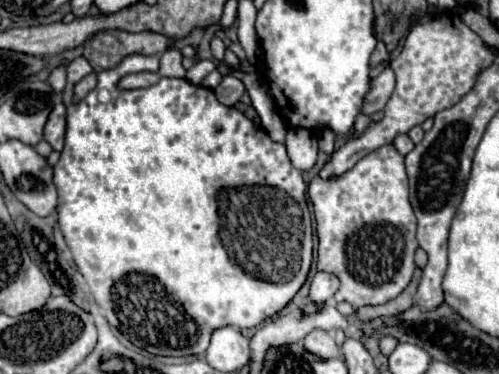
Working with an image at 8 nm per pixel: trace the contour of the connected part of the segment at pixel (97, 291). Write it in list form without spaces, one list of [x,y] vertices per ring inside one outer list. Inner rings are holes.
[[[132,54],[126,56],[116,68],[102,70],[96,74],[98,84],[94,90],[86,94],[80,104],[72,102],[72,88],[84,76],[92,74],[92,66],[84,56],[78,56],[68,66],[68,82],[62,94],[62,102],[66,106],[66,138],[64,150],[60,152],[60,160],[54,166],[54,184],[58,188],[58,226],[60,232],[74,256],[78,270],[82,272],[96,304],[102,308],[110,326],[118,328],[134,346],[144,348],[156,356],[202,356],[208,348],[210,336],[216,328],[234,326],[234,328],[252,328],[262,320],[280,312],[300,290],[304,284],[310,262],[312,262],[312,226],[310,212],[306,204],[306,182],[302,180],[300,170],[296,170],[286,154],[284,144],[274,142],[264,128],[256,126],[248,120],[240,110],[218,102],[214,90],[204,86],[194,86],[184,78],[160,78],[150,88],[136,90],[120,90],[120,70],[158,70],[158,56]],[[98,90],[110,92],[110,102],[102,104],[96,100]]]

